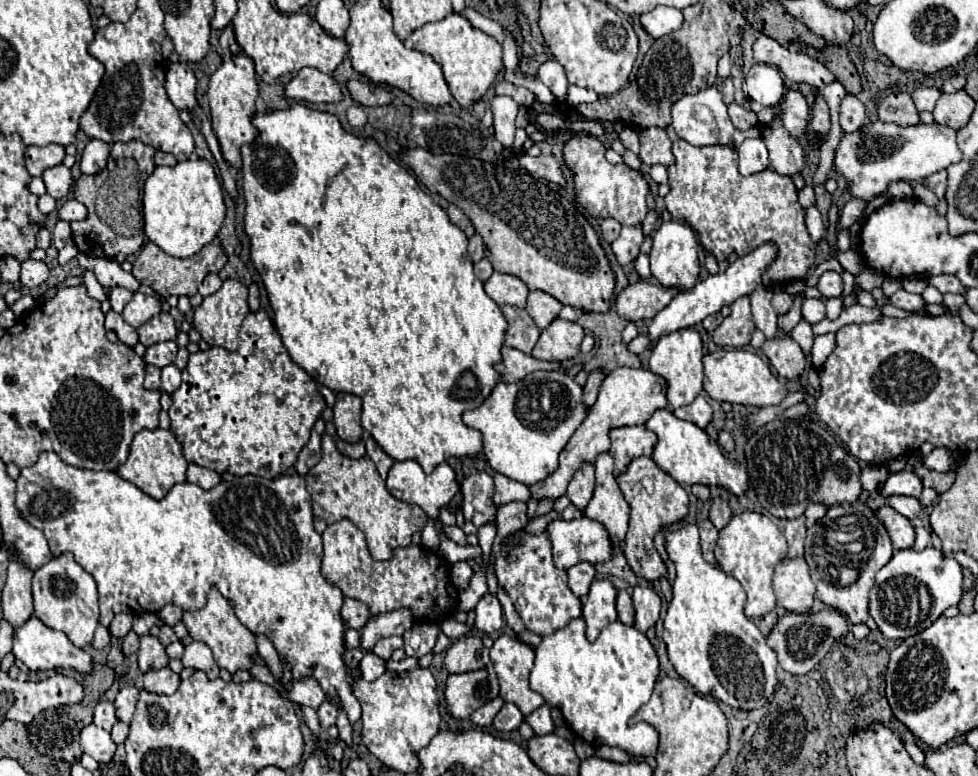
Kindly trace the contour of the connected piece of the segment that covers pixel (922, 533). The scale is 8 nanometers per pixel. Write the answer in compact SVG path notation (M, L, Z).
M916 527L916 543L914 543L914 549L916 551L922 551L926 547L932 545L932 539L930 539L930 531L922 529L922 527Z

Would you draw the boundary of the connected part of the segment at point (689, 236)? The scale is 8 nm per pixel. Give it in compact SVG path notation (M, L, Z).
M664 221L652 235L654 247L650 253L650 265L652 275L660 281L662 287L674 287L678 291L690 291L700 273L700 261L698 261L698 239L690 225L680 221Z

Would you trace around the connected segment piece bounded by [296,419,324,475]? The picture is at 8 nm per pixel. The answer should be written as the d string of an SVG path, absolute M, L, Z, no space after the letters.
M318 419L316 425L312 427L312 435L310 435L308 445L300 451L298 461L296 461L296 471L300 475L304 475L310 469L310 465L314 467L320 461L320 441L322 441L322 433L324 433L324 421Z

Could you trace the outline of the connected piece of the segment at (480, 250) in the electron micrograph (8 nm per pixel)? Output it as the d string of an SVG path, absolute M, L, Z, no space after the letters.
M476 233L470 237L470 243L468 243L468 255L470 259L476 263L484 257L484 243L482 243L482 237Z

